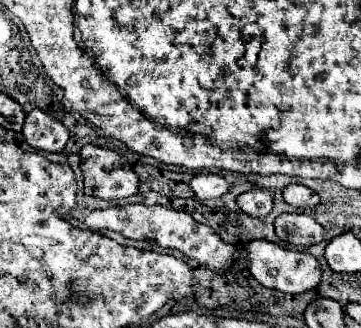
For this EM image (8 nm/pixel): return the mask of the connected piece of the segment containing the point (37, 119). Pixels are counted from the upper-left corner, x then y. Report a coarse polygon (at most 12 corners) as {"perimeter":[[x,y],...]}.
{"perimeter":[[42,110],[26,114],[22,134],[32,148],[62,152],[64,124]]}

